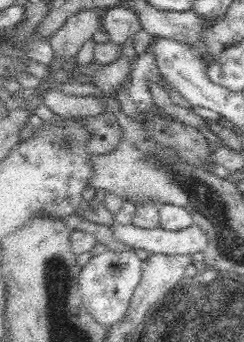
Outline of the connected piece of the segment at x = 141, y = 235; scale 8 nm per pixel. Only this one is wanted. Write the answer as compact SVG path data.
M114 223L112 234L118 242L140 248L152 254L184 255L201 252L206 246L206 235L199 226L192 224L182 230L164 230L163 228L138 228L134 225Z

